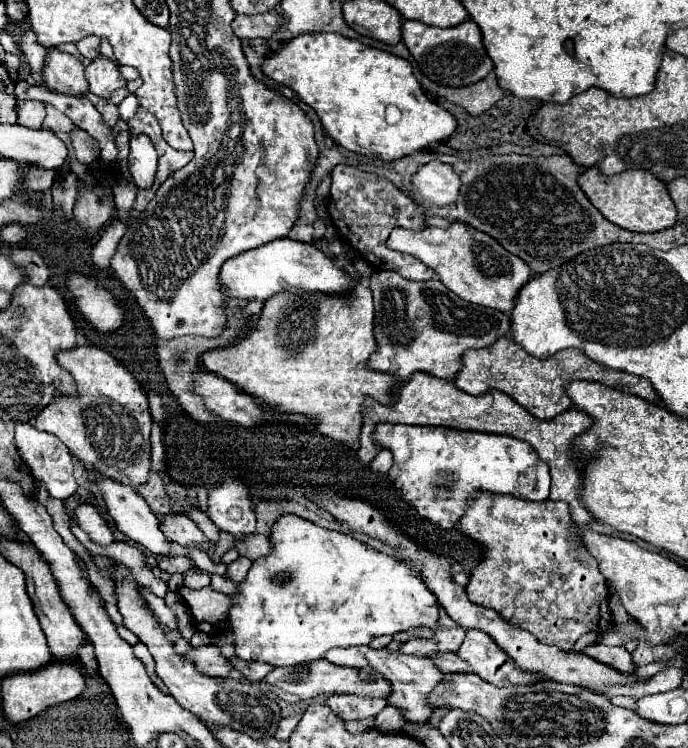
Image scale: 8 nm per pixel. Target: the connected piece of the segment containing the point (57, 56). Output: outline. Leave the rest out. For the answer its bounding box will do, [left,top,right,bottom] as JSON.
[43,48,87,96]

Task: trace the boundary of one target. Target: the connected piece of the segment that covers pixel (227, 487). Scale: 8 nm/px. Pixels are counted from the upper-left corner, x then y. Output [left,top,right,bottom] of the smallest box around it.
[209,478,255,538]

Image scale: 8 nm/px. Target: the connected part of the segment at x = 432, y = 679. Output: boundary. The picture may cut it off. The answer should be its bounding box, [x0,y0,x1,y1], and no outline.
[325,646,445,724]

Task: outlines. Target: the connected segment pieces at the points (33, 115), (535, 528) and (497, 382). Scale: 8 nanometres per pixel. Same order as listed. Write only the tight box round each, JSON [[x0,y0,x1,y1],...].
[[17,100,45,130],[459,494,613,652],[455,338,659,420]]

